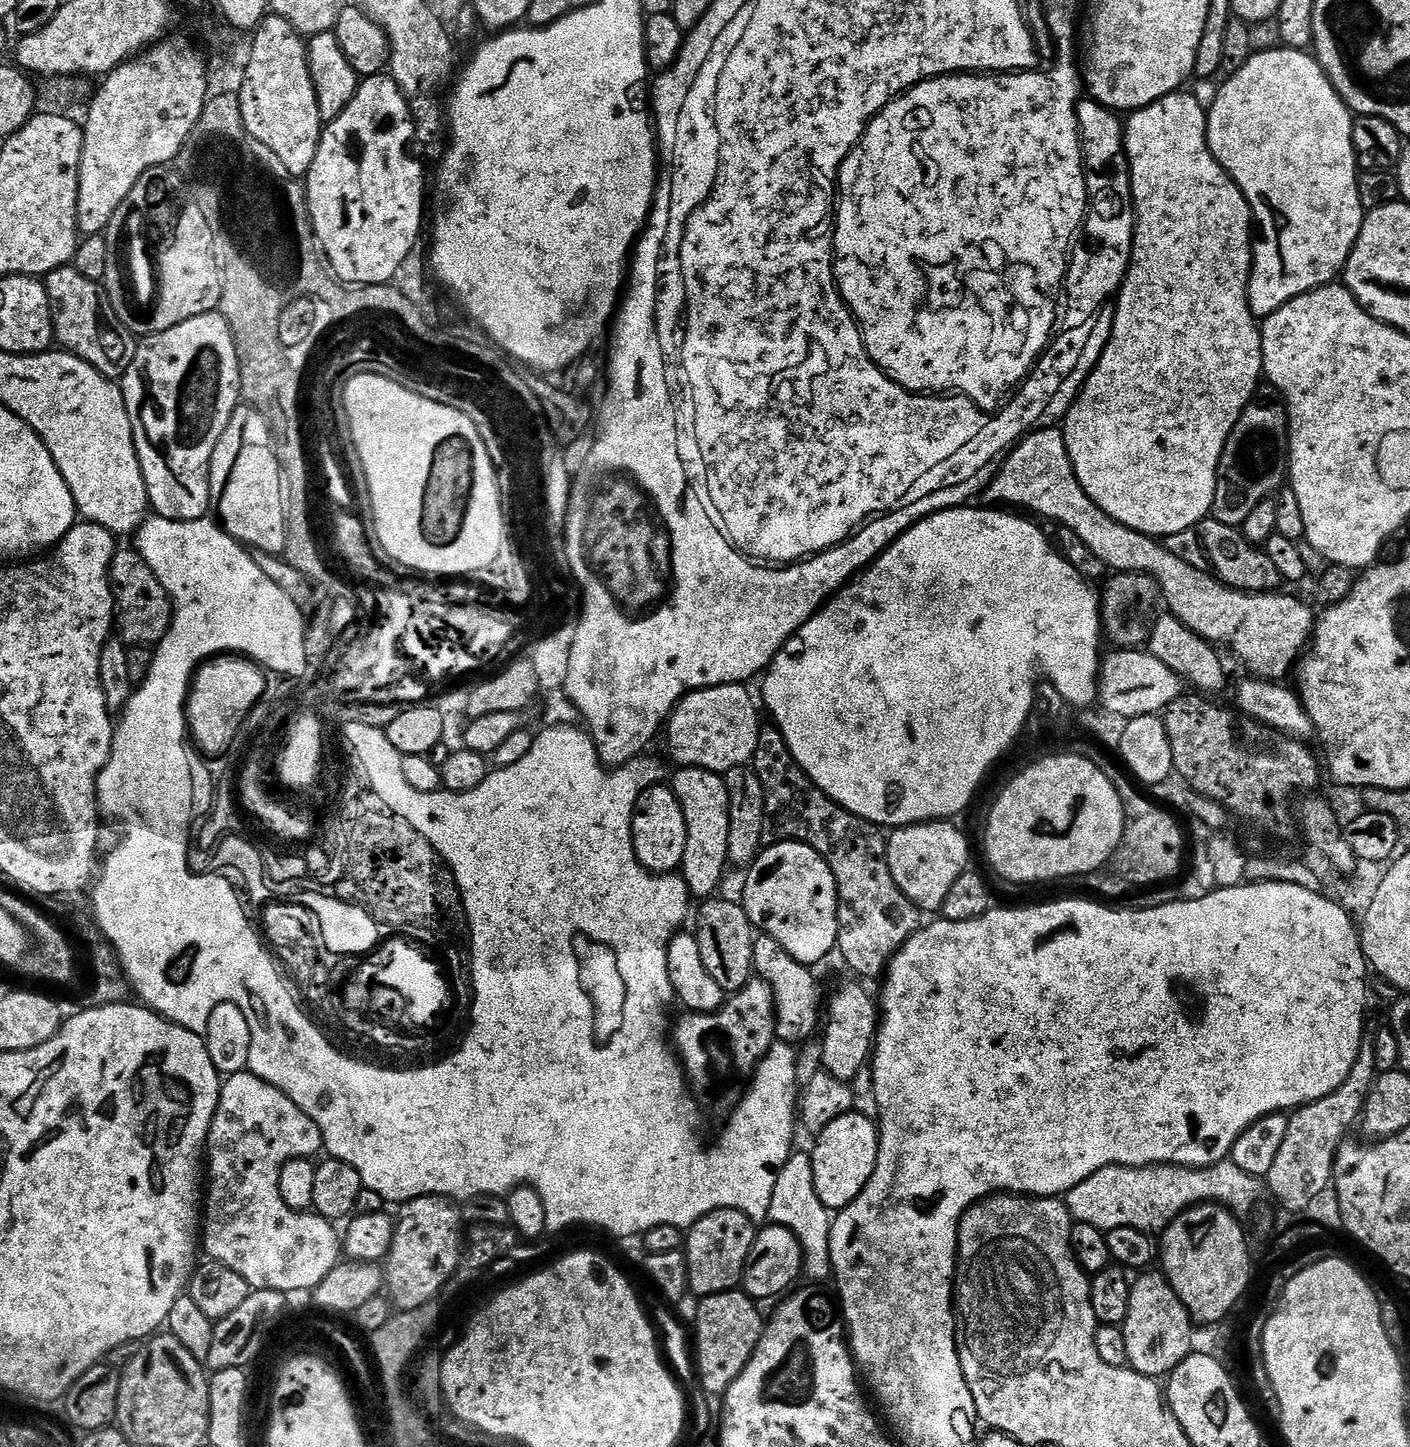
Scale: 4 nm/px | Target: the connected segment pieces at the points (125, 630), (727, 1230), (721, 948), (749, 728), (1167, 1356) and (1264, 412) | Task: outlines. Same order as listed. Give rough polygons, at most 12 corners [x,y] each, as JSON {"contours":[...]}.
{"contours":[[[135,547],[108,567],[125,645],[155,646],[172,598]],[[733,1208],[687,1229],[691,1295],[739,1289],[757,1231]],[[722,896],[699,907],[702,962],[726,994],[755,971],[753,924]],[[744,684],[689,692],[666,721],[681,768],[751,761],[762,727]],[[1163,1271],[1132,1280],[1128,1367],[1164,1378],[1194,1324]],[[1261,386],[1216,475],[1211,519],[1240,528],[1288,480],[1288,407]]]}

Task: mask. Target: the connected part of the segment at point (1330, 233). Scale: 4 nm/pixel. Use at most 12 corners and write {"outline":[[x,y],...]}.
{"outline":[[1253,51],[1207,109],[1252,208],[1258,318],[1333,283],[1366,215],[1315,55]]}

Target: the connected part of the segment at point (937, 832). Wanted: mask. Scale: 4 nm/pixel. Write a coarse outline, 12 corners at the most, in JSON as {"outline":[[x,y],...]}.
{"outline":[[952,822],[887,837],[894,882],[939,913],[969,871],[968,840]]}

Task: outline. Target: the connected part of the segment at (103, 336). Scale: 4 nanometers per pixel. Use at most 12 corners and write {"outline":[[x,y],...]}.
{"outline":[[71,266],[43,277],[59,347],[119,381],[138,340]]}

